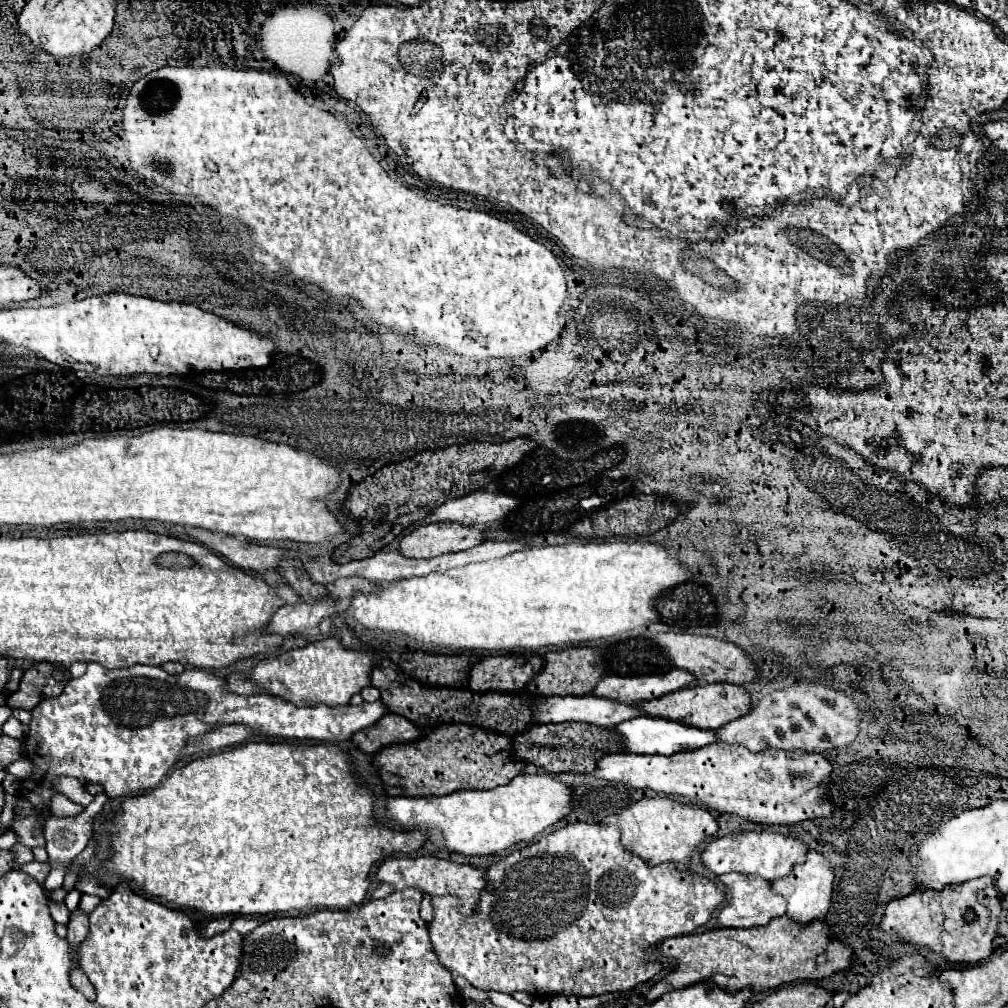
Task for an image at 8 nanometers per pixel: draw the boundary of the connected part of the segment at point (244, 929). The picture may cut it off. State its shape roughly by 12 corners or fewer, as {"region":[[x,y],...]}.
{"region":[[236,918],[232,928],[240,934],[254,930],[260,920]]}

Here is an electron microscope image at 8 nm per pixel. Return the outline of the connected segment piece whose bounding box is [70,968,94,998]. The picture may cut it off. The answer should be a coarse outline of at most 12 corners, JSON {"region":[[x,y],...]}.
{"region":[[80,968],[72,970],[72,986],[94,998],[94,986]]}

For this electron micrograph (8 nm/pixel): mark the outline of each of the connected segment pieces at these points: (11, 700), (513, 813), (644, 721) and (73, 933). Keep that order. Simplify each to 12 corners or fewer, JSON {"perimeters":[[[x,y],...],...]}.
{"perimeters":[[[32,664],[8,706],[32,710],[42,698],[60,694],[54,664]],[[550,774],[492,790],[398,796],[386,816],[440,830],[450,852],[498,854],[570,814]],[[640,716],[614,730],[632,754],[676,754],[718,740],[676,720]],[[80,908],[70,914],[66,940],[78,946],[88,936],[88,914]]]}

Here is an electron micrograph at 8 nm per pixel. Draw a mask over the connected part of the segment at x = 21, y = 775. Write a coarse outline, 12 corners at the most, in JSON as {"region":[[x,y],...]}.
{"region":[[16,760],[6,768],[6,774],[18,780],[32,776],[32,762]]}

